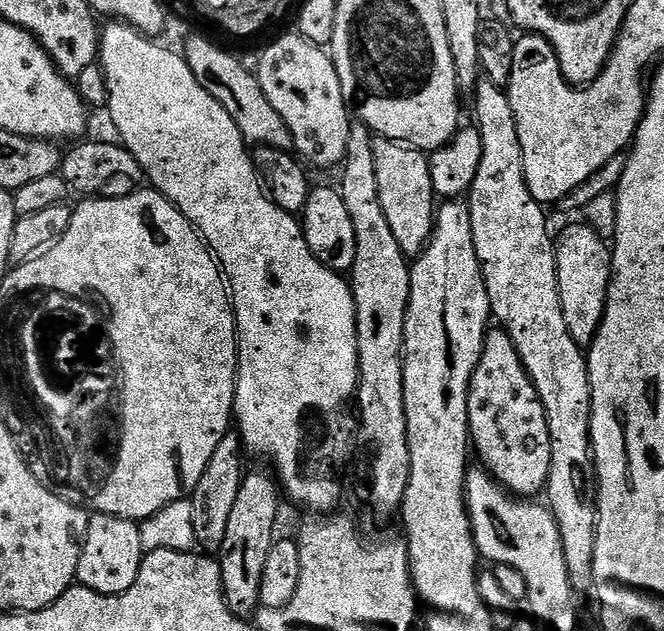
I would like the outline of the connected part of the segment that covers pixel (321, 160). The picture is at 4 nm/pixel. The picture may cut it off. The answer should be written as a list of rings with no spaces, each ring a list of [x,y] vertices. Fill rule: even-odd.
[[[293,34],[293,36],[284,36],[281,40],[274,41],[268,49],[260,52],[260,58],[261,66],[258,73],[260,85],[266,98],[270,98],[270,106],[274,106],[278,114],[282,114],[282,122],[286,122],[290,130],[292,148],[298,153],[299,159],[309,165],[317,164],[320,168],[332,168],[335,164],[337,167],[346,154],[348,135],[353,121],[348,120],[347,106],[349,105],[342,94],[340,72],[333,64],[331,55],[321,45],[312,44],[303,36]]]

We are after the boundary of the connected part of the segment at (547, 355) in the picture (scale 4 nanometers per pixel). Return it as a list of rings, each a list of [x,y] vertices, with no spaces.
[[[483,78],[477,80],[476,90],[471,97],[472,108],[476,111],[476,124],[474,124],[474,131],[480,135],[480,161],[478,162],[478,170],[474,174],[474,182],[472,187],[466,193],[466,203],[470,210],[470,230],[474,234],[474,250],[478,254],[478,262],[480,269],[484,275],[486,282],[486,290],[488,297],[492,303],[492,316],[495,323],[503,328],[508,333],[508,337],[514,342],[514,350],[518,350],[518,354],[522,358],[522,366],[530,374],[530,378],[534,382],[534,386],[538,390],[538,398],[542,398],[542,406],[546,410],[546,422],[550,430],[550,450],[552,457],[550,458],[550,474],[548,475],[548,483],[546,485],[546,499],[547,507],[552,509],[552,517],[556,520],[558,526],[558,534],[562,538],[562,550],[566,558],[566,570],[568,577],[572,583],[572,587],[576,589],[577,593],[584,594],[584,591],[589,591],[592,588],[592,571],[594,570],[594,538],[596,537],[596,461],[592,459],[592,439],[590,438],[590,414],[592,413],[592,395],[590,394],[590,374],[588,373],[588,361],[586,359],[585,349],[576,345],[574,338],[570,338],[570,330],[566,330],[566,318],[562,315],[562,302],[560,301],[560,291],[558,290],[558,274],[556,273],[556,245],[554,243],[554,236],[548,233],[548,220],[544,217],[546,212],[545,205],[542,205],[534,199],[530,194],[530,190],[526,186],[526,174],[524,173],[524,159],[522,158],[522,142],[520,141],[520,131],[518,130],[518,122],[516,121],[516,109],[508,100],[508,93],[503,88],[494,86],[494,82],[485,80]]]

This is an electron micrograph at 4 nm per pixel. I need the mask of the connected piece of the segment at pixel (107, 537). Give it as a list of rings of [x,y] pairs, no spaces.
[[[96,512],[89,515],[88,530],[82,537],[76,584],[107,596],[122,594],[134,586],[145,555],[137,521]]]

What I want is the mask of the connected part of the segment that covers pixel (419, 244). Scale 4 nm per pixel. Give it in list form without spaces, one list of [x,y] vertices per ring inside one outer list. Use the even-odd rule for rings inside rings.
[[[376,136],[372,149],[374,174],[378,178],[382,210],[386,210],[386,222],[390,222],[390,230],[394,230],[394,238],[405,256],[415,258],[428,245],[438,207],[438,197],[430,182],[428,156],[419,148],[399,144],[397,140],[388,140],[385,136]]]

